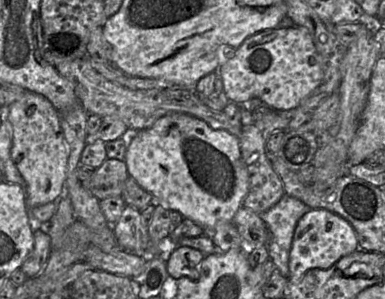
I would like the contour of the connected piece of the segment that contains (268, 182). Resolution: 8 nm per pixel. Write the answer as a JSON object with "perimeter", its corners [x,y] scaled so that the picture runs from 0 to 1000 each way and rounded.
{"perimeter":[[[717,371],[688,385],[652,418],[631,421],[623,448],[623,498],[629,532],[647,579],[647,642],[631,672],[631,689],[668,716],[681,716],[706,696],[740,649],[738,622],[699,532],[691,475],[699,455],[719,435],[743,438],[756,398],[727,388]]]}

